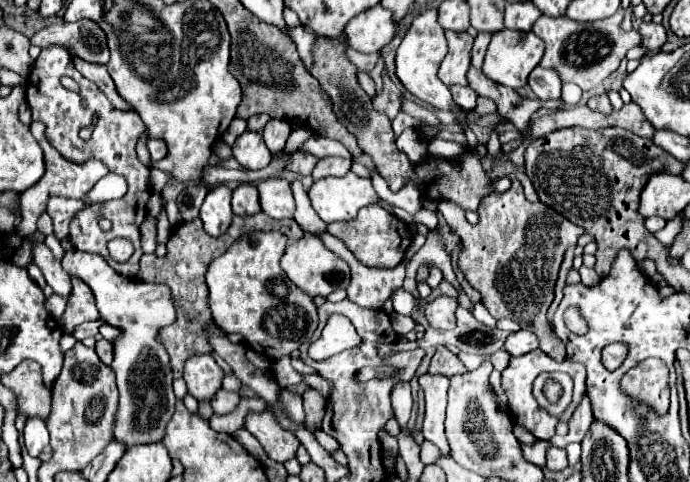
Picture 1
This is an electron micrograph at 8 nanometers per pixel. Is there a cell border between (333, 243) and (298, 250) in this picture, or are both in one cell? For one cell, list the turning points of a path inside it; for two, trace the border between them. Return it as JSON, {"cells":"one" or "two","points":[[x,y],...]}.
{"cells":"two","points":[[316,234],[333,253],[339,255],[341,259],[347,261],[350,265],[351,282],[346,288]]}

